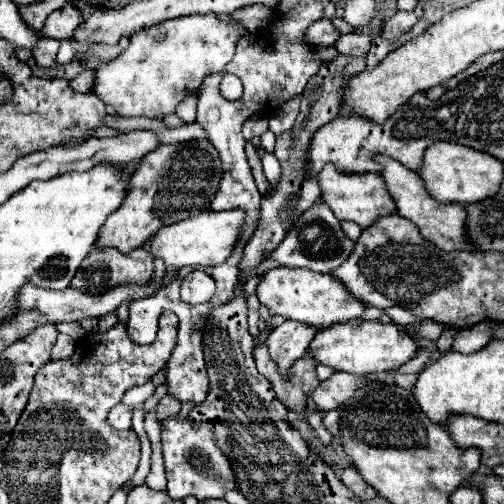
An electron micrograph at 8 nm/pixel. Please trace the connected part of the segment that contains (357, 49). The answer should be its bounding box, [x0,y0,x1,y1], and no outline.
[334,34,370,56]

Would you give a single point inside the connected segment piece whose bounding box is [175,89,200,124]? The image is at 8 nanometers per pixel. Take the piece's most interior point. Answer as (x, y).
(186, 110)

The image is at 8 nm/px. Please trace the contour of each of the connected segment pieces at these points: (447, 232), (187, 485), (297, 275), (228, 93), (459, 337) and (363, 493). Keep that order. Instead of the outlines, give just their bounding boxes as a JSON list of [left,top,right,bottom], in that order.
[[372,154,466,252],[160,416,234,500],[256,268,364,328],[220,74,243,101],[452,324,492,354],[340,466,378,500]]

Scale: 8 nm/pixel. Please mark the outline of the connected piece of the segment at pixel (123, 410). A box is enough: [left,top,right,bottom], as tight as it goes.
[108,404,132,430]

